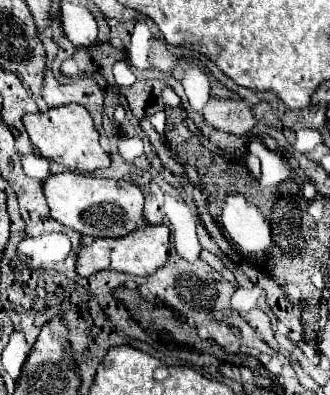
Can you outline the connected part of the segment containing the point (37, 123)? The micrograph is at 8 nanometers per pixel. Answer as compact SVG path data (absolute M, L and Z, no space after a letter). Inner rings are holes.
M71 103L41 113L27 113L23 117L23 125L37 151L47 159L65 165L69 171L93 173L97 169L107 169L111 165L109 153L103 151L103 147L99 145L99 133L93 125L93 119L81 105Z

